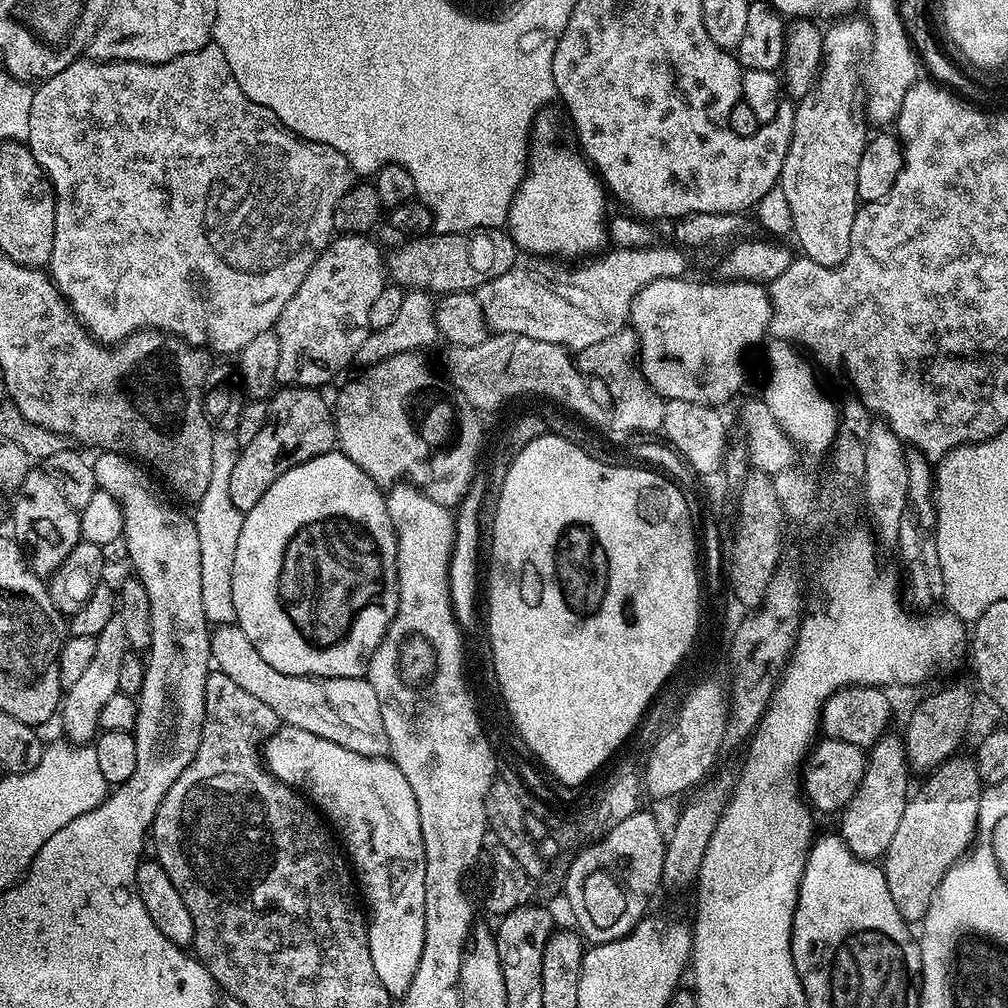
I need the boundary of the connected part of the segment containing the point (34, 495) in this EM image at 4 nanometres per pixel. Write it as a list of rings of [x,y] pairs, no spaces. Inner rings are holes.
[[[40,466],[33,467],[28,471],[22,486],[18,489],[17,496],[20,497],[12,504],[13,533],[11,532],[11,535],[24,551],[24,559],[27,560],[32,573],[41,578],[52,576],[58,570],[58,566],[62,566],[62,562],[66,562],[66,554],[70,554],[70,550],[74,550],[74,546],[81,541],[80,513],[70,506],[70,502],[66,502],[66,498],[62,498],[58,485],[50,479],[50,474]]]

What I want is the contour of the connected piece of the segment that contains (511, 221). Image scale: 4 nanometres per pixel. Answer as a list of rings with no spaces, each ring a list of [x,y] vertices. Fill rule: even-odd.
[[[545,110],[536,116],[536,121],[532,123],[532,139],[528,145],[528,171],[525,172],[522,182],[518,186],[518,190],[514,194],[514,198],[510,202],[510,210],[508,211],[508,222],[506,231],[511,236],[513,242],[516,243],[517,249],[521,253],[527,254],[532,258],[560,258],[556,256],[588,256],[591,252],[599,253],[605,247],[608,237],[608,226],[606,223],[606,215],[604,216],[604,196],[606,197],[606,189],[591,164],[588,163],[583,151],[579,147],[571,148],[568,144],[560,141],[560,120],[552,113],[552,110]]]

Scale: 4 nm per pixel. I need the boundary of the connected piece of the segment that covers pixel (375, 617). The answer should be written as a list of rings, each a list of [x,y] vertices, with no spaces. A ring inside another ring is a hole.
[[[333,450],[322,454],[318,458],[310,458],[310,462],[302,462],[298,466],[294,466],[294,470],[286,470],[286,474],[282,474],[282,478],[278,478],[278,482],[274,482],[274,486],[270,486],[270,490],[266,490],[266,494],[262,494],[262,498],[258,498],[258,506],[254,506],[254,510],[244,513],[244,521],[242,522],[242,534],[238,534],[238,550],[234,550],[234,610],[236,611],[236,623],[246,634],[246,638],[250,638],[250,642],[254,642],[254,650],[258,650],[258,654],[262,654],[262,658],[266,658],[266,662],[270,662],[270,666],[274,670],[278,670],[287,676],[310,676],[313,678],[361,678],[367,673],[368,663],[374,654],[374,650],[382,642],[382,638],[386,634],[386,630],[390,626],[390,622],[396,613],[398,606],[398,594],[396,593],[396,535],[394,534],[394,526],[390,522],[390,514],[388,513],[388,501],[385,493],[382,491],[381,485],[375,484],[365,472],[358,466],[354,466],[354,462],[350,462],[350,458],[346,458],[343,452]]]

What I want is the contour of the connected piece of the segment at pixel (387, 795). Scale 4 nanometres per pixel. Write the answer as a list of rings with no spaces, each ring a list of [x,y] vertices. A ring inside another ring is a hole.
[[[293,724],[280,727],[266,741],[262,759],[276,779],[303,794],[329,821],[332,819],[336,823],[335,831],[338,836],[340,831],[343,851],[370,913],[367,917],[368,941],[374,974],[378,974],[378,982],[386,986],[389,996],[404,996],[414,978],[414,970],[418,970],[426,930],[426,850],[422,842],[422,826],[418,822],[418,802],[414,790],[410,790],[410,782],[406,782],[406,774],[402,774],[390,758],[363,756]]]

